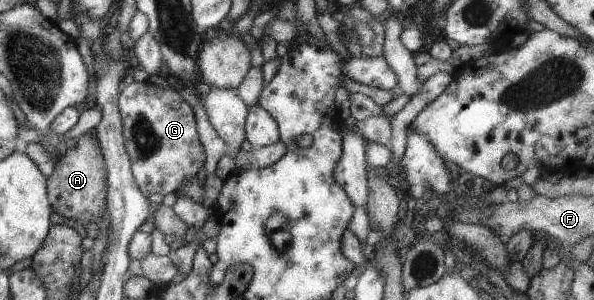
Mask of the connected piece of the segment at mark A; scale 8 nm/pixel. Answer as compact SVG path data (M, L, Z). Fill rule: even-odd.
M82 134L76 140L76 144L66 149L66 152L58 158L58 162L54 163L54 171L45 180L48 201L54 212L62 217L82 219L83 226L88 222L94 223L102 214L107 214L104 178L106 178L106 170L104 170L104 160L102 160L98 142L94 136Z

